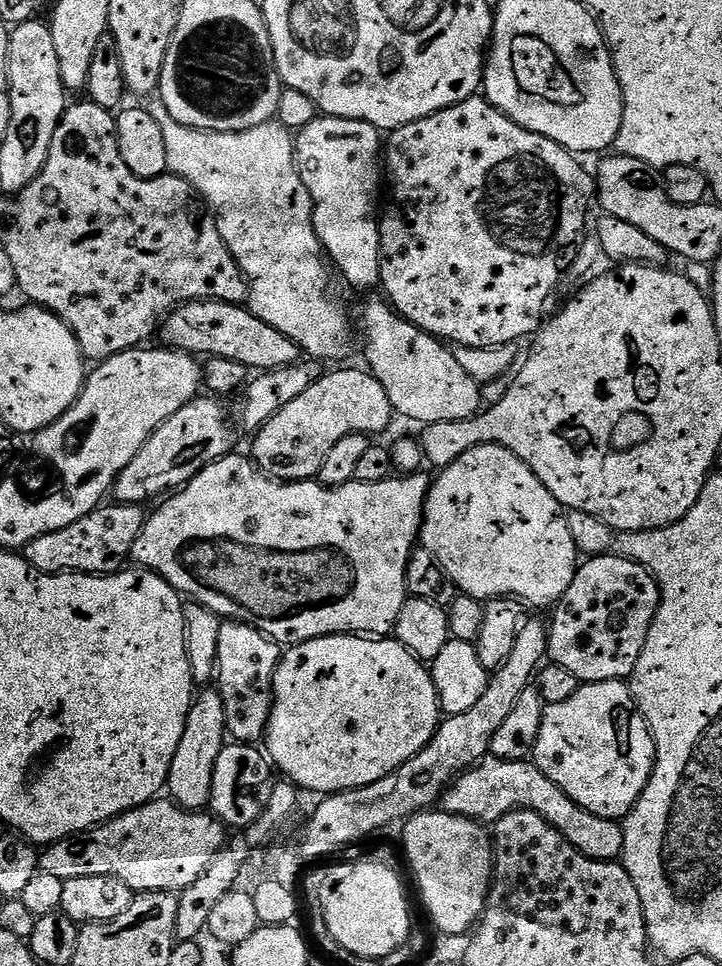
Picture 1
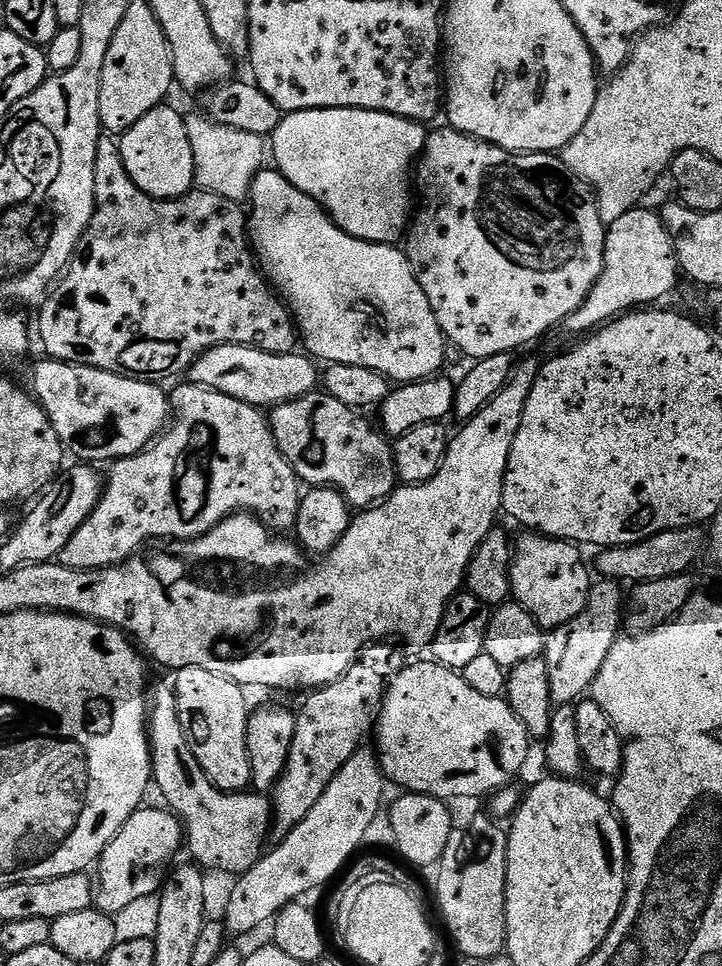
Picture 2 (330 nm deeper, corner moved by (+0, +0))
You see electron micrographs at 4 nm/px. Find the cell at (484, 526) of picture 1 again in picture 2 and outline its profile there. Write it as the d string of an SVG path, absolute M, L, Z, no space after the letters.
M524 534L521 540L514 544L512 558L512 590L515 603L520 604L536 619L541 628L551 630L570 622L588 605L588 593L594 583L593 577L588 577L588 568L580 557L581 549L567 540L554 540L550 536L539 534Z

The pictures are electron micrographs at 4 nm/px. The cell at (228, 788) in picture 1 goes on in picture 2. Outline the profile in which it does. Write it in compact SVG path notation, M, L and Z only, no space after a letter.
M141 806L134 814L130 814L126 826L122 826L122 830L114 834L110 846L106 846L106 850L100 855L100 880L98 876L94 904L101 912L117 914L116 912L134 907L147 896L155 897L166 880L163 868L175 858L176 851L179 848L181 851L185 843L184 826L175 812L164 806L148 807Z

